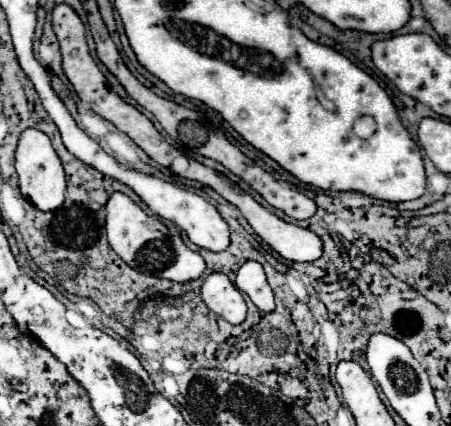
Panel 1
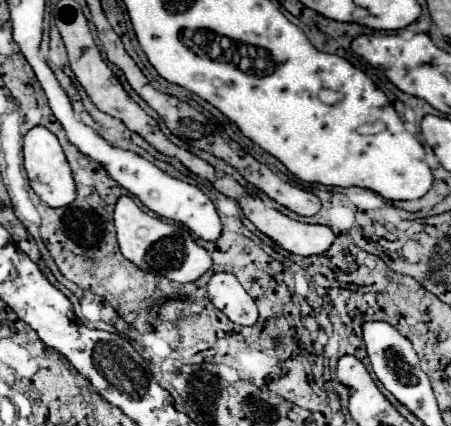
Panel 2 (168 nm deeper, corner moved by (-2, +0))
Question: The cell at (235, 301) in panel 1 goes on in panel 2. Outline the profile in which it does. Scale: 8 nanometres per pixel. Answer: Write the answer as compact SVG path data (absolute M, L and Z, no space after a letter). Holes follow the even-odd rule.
M216 273L208 281L208 299L236 325L254 325L258 307L232 273Z

